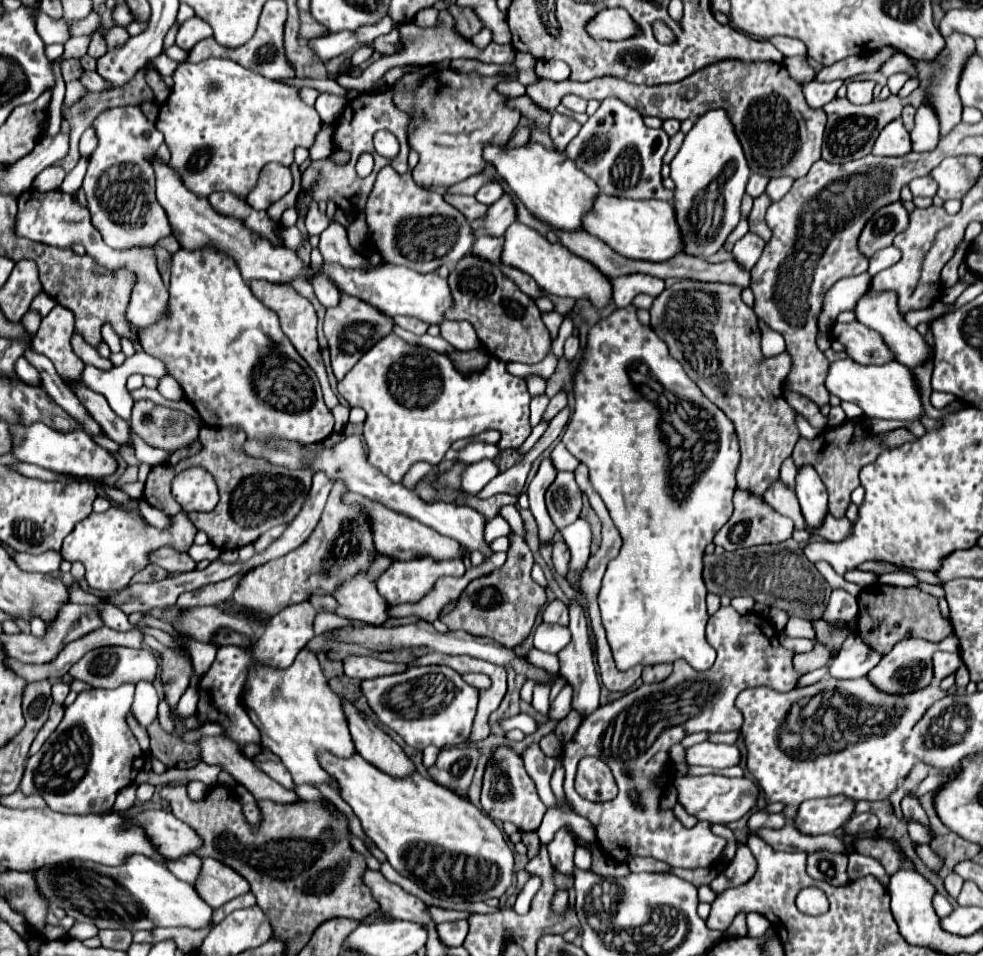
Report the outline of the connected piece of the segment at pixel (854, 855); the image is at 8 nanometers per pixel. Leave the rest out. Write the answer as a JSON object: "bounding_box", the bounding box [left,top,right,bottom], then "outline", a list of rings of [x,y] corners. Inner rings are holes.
{"bounding_box":[848,852,888,882],"outline":[[[850,852],[850,866],[848,866],[848,878],[860,878],[866,874],[874,874],[876,878],[882,878],[882,882],[888,882],[884,866],[880,864],[880,860],[872,858],[872,856],[862,856],[858,852]]]}

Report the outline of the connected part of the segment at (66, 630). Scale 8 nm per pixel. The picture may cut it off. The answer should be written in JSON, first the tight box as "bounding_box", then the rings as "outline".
{"bounding_box":[2,604,102,664],"outline":[[[66,604],[58,610],[56,618],[46,626],[46,634],[42,638],[36,638],[34,634],[16,634],[16,636],[2,636],[2,642],[6,646],[6,652],[10,658],[16,658],[20,662],[28,662],[28,664],[44,664],[44,662],[52,662],[56,660],[56,656],[60,654],[60,650],[72,642],[74,638],[80,638],[82,634],[88,634],[92,630],[98,630],[102,624],[98,612],[90,606],[78,606],[78,604]]]}

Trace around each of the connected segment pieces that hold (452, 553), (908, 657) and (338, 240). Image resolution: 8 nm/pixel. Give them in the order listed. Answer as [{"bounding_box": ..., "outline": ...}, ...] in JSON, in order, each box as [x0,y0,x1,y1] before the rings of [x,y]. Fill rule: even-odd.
[{"bounding_box":[346,494,464,562],"outline":[[[346,494],[346,502],[362,502],[366,510],[370,510],[370,522],[374,522],[374,544],[376,550],[392,560],[418,560],[418,558],[434,558],[438,562],[442,560],[464,560],[464,552],[454,538],[442,536],[436,530],[420,524],[414,518],[406,518],[404,514],[398,514],[378,502],[368,502],[366,498],[358,494]]]},{"bounding_box":[866,638,942,694],"outline":[[[906,638],[900,640],[882,660],[866,674],[866,678],[886,694],[910,694],[914,690],[924,690],[930,686],[934,674],[932,674],[932,654],[936,650],[942,650],[942,642],[934,644],[922,638]]]},{"bounding_box":[318,222,374,270],"outline":[[[330,222],[328,228],[320,234],[320,244],[318,250],[326,262],[336,262],[344,268],[360,268],[360,270],[374,270],[366,256],[356,252],[348,238],[346,238],[346,228],[338,222]]]}]

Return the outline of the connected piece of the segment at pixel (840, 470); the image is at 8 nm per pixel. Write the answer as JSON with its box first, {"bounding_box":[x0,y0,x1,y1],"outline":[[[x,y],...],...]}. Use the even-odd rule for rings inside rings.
{"bounding_box":[792,418,918,518],"outline":[[[854,418],[854,420],[842,422],[834,428],[826,428],[814,440],[800,438],[796,442],[792,460],[794,460],[796,468],[812,466],[820,474],[822,482],[826,484],[828,496],[830,496],[830,514],[834,518],[844,518],[844,514],[848,510],[848,504],[850,504],[850,494],[852,494],[854,488],[860,486],[858,472],[862,470],[862,466],[874,462],[880,452],[898,448],[898,446],[902,446],[906,442],[914,442],[914,440],[918,440],[918,438],[906,428],[896,428],[896,430],[882,432],[882,434],[870,434],[866,430],[866,426],[862,424],[862,418]]]}

